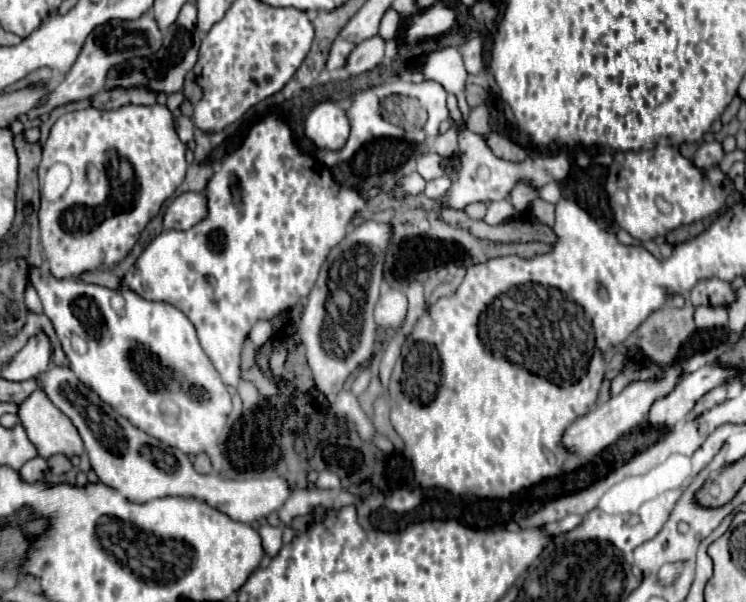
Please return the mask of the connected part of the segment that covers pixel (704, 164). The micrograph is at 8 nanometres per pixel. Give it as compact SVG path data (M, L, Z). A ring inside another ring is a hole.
M718 141L704 143L704 145L696 151L692 163L694 163L694 167L698 167L698 169L708 169L708 167L718 165L720 159L722 159L722 155L724 155L722 143L718 143Z

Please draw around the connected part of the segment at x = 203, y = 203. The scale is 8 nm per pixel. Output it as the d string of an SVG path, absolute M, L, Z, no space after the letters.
M182 193L166 209L164 229L190 229L208 215L208 199L204 193Z

